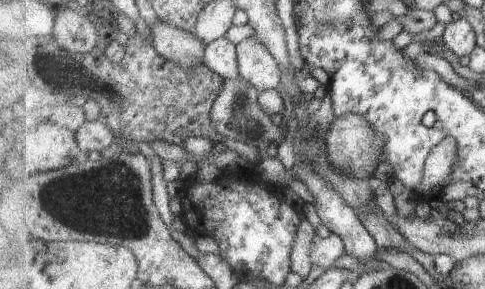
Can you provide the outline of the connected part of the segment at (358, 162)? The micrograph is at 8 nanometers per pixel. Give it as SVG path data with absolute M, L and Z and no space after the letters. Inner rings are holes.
M343 114L336 117L327 136L327 158L334 168L340 172L356 176L356 178L374 178L374 172L380 166L380 158L384 154L386 142L384 136L378 134L372 124L360 114Z

